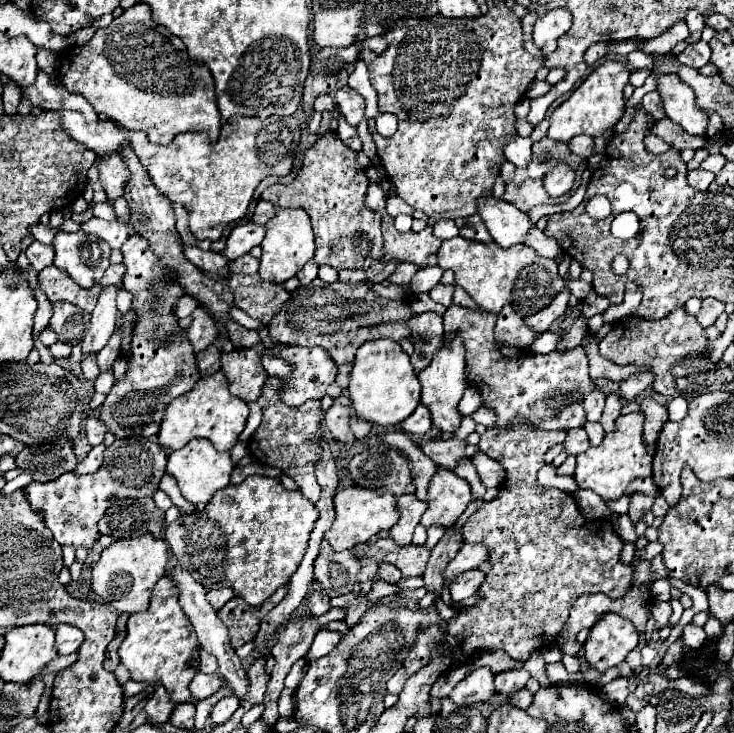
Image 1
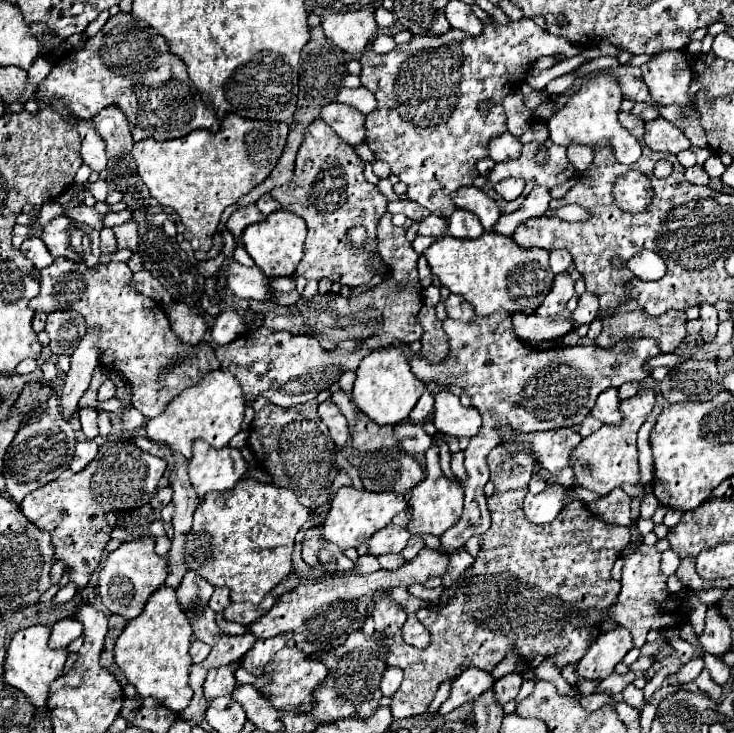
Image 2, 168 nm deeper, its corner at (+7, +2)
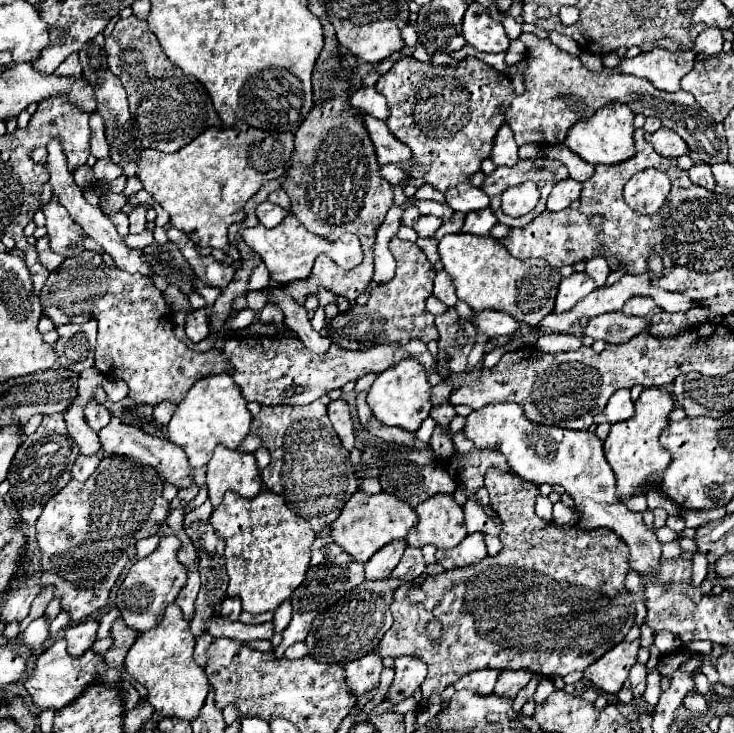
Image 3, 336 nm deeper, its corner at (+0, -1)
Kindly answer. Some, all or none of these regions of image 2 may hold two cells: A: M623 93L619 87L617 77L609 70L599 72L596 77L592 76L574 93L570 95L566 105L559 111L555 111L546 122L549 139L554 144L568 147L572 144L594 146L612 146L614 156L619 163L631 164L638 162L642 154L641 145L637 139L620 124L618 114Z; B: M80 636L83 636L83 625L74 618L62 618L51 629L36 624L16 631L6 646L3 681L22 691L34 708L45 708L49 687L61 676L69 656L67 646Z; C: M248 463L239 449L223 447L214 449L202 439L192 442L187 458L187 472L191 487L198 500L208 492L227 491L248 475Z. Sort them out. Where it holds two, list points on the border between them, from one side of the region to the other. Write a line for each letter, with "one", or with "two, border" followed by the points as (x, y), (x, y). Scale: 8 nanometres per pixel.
A: one
B: two, border (51, 629), (48, 645), (52, 648), (66, 648)
C: one

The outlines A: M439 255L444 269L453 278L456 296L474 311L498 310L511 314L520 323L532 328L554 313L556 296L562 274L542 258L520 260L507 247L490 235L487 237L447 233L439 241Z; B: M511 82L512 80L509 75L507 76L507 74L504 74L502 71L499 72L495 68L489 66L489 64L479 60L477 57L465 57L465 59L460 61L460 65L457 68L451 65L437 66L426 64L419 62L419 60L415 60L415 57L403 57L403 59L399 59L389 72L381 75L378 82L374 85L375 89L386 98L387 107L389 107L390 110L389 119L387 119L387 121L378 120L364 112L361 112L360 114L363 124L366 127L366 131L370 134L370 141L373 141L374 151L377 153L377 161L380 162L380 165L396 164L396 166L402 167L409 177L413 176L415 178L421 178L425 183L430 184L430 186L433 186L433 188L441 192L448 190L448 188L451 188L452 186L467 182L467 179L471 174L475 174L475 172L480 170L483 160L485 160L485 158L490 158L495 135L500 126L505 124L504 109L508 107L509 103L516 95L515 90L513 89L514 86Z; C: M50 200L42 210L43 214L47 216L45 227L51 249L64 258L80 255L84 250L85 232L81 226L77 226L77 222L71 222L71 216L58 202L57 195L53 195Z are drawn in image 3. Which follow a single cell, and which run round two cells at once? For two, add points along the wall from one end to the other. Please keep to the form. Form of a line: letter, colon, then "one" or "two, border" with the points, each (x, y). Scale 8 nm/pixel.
A: one
B: two, border (386, 121), (388, 129), (412, 153), (413, 164), (403, 168)
C: one

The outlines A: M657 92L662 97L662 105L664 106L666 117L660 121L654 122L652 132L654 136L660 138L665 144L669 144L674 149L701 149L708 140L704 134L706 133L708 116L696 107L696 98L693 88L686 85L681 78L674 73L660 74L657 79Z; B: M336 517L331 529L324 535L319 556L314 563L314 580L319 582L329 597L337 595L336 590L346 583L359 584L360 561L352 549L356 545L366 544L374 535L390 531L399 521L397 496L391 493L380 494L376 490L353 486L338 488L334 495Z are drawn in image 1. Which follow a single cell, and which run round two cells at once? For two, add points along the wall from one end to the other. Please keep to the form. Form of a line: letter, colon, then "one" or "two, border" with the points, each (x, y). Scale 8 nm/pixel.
A: two, border (666, 117), (680, 125), (690, 134), (703, 136)
B: two, border (325, 538), (334, 550), (351, 550)

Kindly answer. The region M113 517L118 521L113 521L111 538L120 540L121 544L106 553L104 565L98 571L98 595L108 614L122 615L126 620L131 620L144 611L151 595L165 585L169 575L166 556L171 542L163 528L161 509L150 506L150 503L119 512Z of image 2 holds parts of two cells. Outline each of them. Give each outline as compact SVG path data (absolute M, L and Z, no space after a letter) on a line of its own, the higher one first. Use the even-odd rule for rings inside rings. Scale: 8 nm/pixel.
M146 503L132 510L119 512L113 517L118 521L116 523L113 521L111 538L124 542L154 537L157 554L167 556L171 542L163 528L161 509L156 509L150 506L150 503Z
M154 537L121 542L117 549L106 553L102 569L98 571L98 595L108 614L122 615L131 620L144 611L148 599L165 585L169 575L169 561L155 551Z

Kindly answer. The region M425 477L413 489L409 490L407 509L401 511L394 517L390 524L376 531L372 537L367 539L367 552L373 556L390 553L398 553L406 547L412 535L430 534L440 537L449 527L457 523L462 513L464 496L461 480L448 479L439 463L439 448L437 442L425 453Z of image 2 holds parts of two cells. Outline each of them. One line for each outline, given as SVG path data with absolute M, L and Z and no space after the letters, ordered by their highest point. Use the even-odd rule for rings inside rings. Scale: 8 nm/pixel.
M437 442L425 453L425 477L413 489L409 490L408 504L411 507L410 521L407 529L411 535L430 534L440 537L449 527L457 523L462 513L464 496L461 480L448 479L439 463Z
M411 507L401 511L394 517L390 524L383 529L376 531L372 537L367 539L367 552L373 556L380 556L390 553L398 553L406 547L412 535L408 531Z

